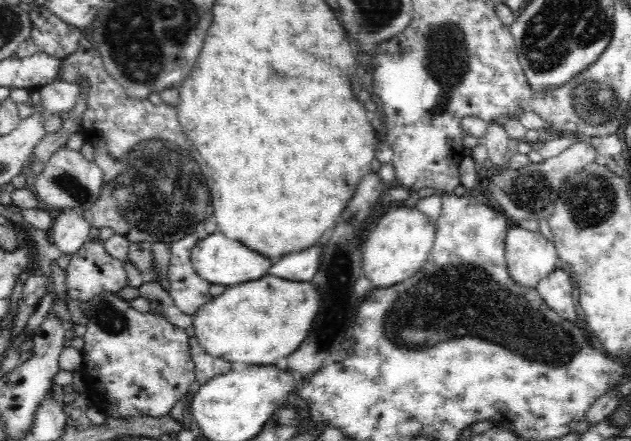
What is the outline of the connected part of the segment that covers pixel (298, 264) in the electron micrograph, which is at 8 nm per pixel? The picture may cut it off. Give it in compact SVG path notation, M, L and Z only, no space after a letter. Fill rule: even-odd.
M316 244L303 251L287 253L270 267L268 273L281 279L310 282L317 273L321 252L322 246Z

